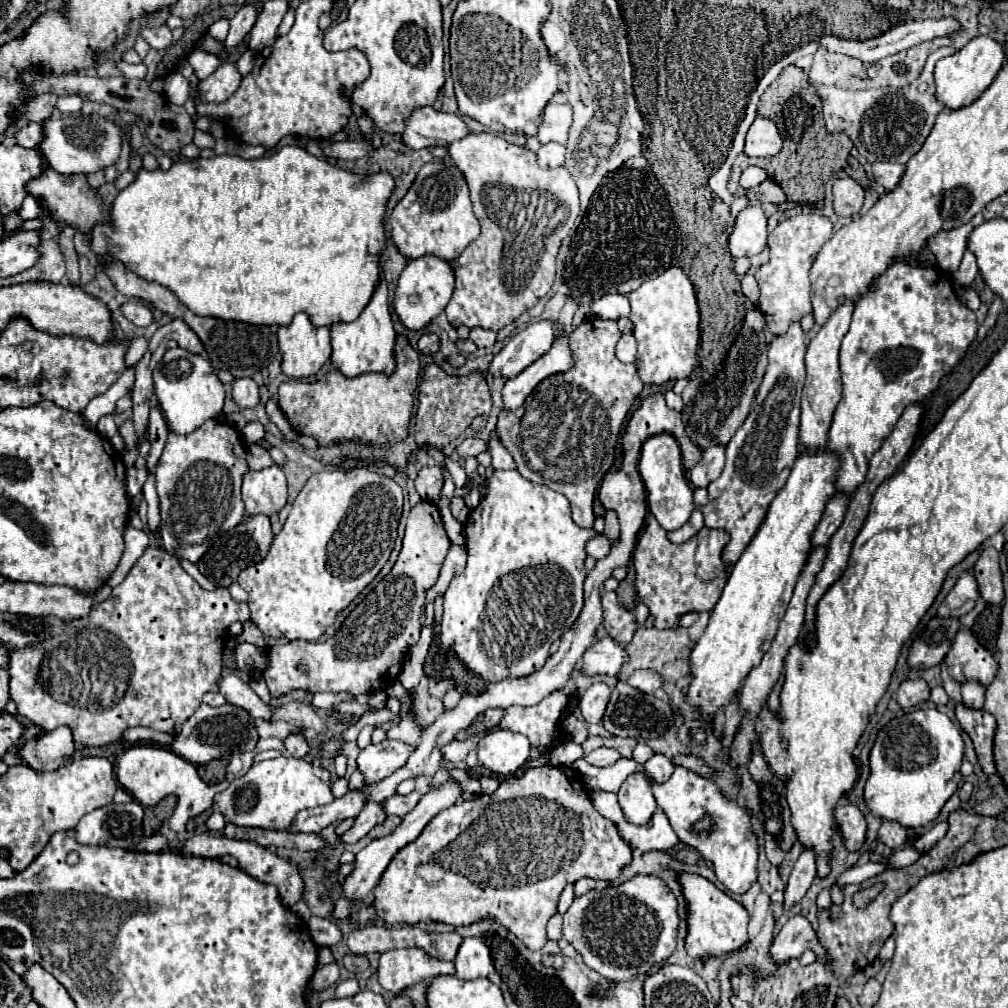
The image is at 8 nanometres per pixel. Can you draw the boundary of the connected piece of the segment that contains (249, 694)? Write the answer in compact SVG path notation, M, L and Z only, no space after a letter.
M223 673L221 679L217 681L219 685L219 693L231 703L231 705L237 705L237 707L243 707L245 711L249 711L255 719L263 719L263 721L271 721L271 715L273 715L273 707L263 703L259 699L259 695L245 683L241 681L239 675L235 673Z

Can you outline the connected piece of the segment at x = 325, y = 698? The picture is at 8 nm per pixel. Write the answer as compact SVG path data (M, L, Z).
M315 693L311 705L313 705L315 709L331 709L333 703L349 701L349 699L351 699L351 695L347 695L347 693L341 693L341 695L333 695L333 693Z

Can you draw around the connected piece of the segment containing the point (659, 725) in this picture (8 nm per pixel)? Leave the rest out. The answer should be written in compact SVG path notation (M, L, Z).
M619 681L611 693L611 701L603 717L603 727L613 737L633 737L633 739L643 739L643 741L657 739L675 727L673 707L669 705L669 701L661 701L655 695L641 693L633 689L631 685L627 685L625 681Z

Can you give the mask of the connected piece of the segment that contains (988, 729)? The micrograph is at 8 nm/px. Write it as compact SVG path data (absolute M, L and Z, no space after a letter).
M963 703L955 705L955 717L959 719L963 731L971 737L977 759L985 775L995 775L993 765L993 735L995 735L995 717L985 709L971 709Z

